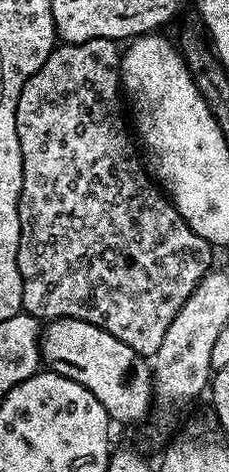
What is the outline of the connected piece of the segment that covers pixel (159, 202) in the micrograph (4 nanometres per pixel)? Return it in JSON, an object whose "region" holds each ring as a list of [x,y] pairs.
{"region":[[[98,38],[84,42],[69,42],[56,45],[51,55],[41,64],[41,68],[21,88],[21,96],[17,100],[17,140],[21,144],[21,160],[23,161],[23,187],[19,197],[19,251],[17,264],[23,280],[23,310],[40,320],[53,318],[76,318],[89,324],[97,324],[97,328],[105,328],[109,336],[117,336],[129,344],[138,354],[153,356],[157,348],[161,348],[161,340],[165,340],[165,332],[169,332],[169,324],[173,324],[173,316],[181,312],[185,300],[197,288],[207,271],[212,269],[211,253],[213,247],[205,241],[177,212],[171,199],[153,181],[150,173],[141,161],[136,139],[129,129],[129,122],[123,119],[125,102],[121,97],[119,80],[119,59],[121,46],[114,38]]]}

